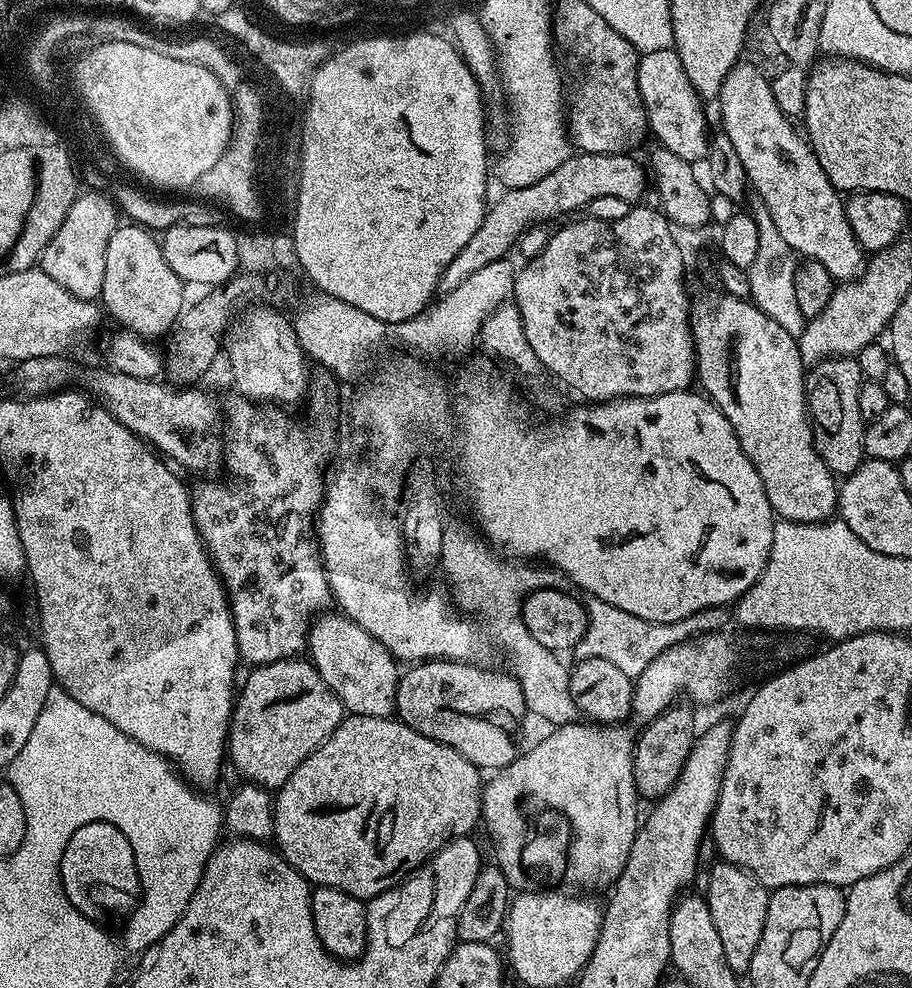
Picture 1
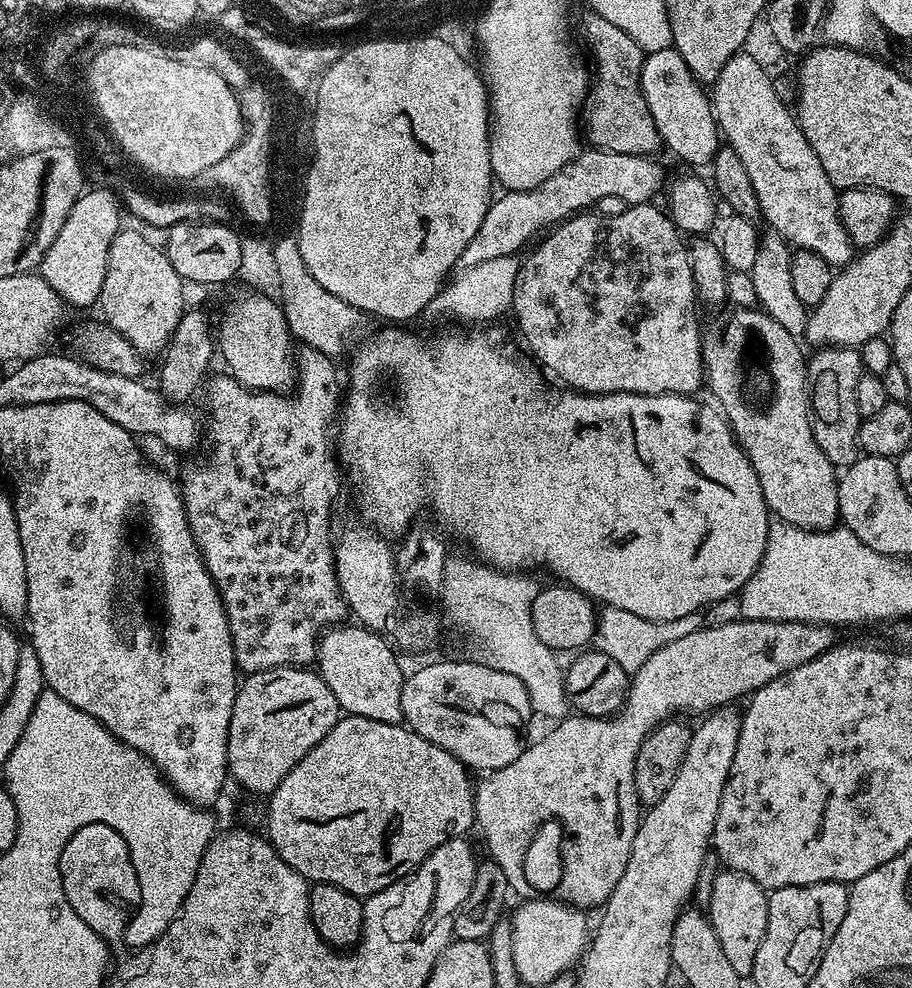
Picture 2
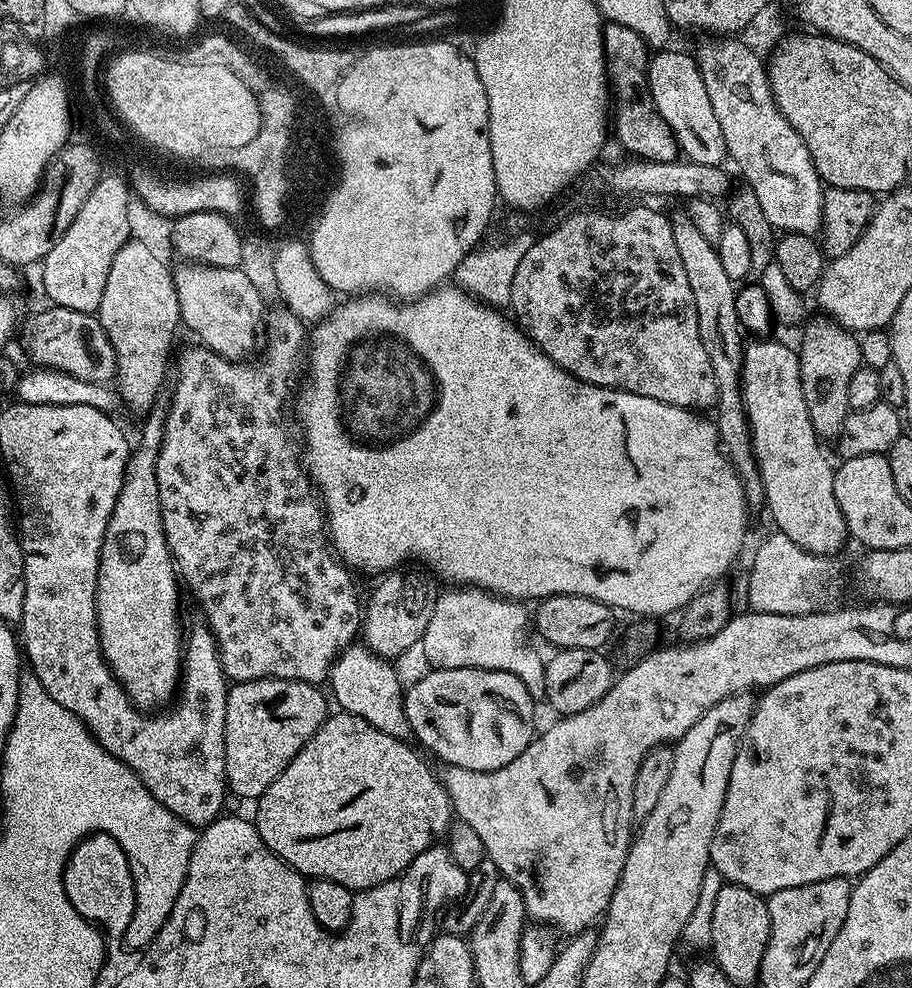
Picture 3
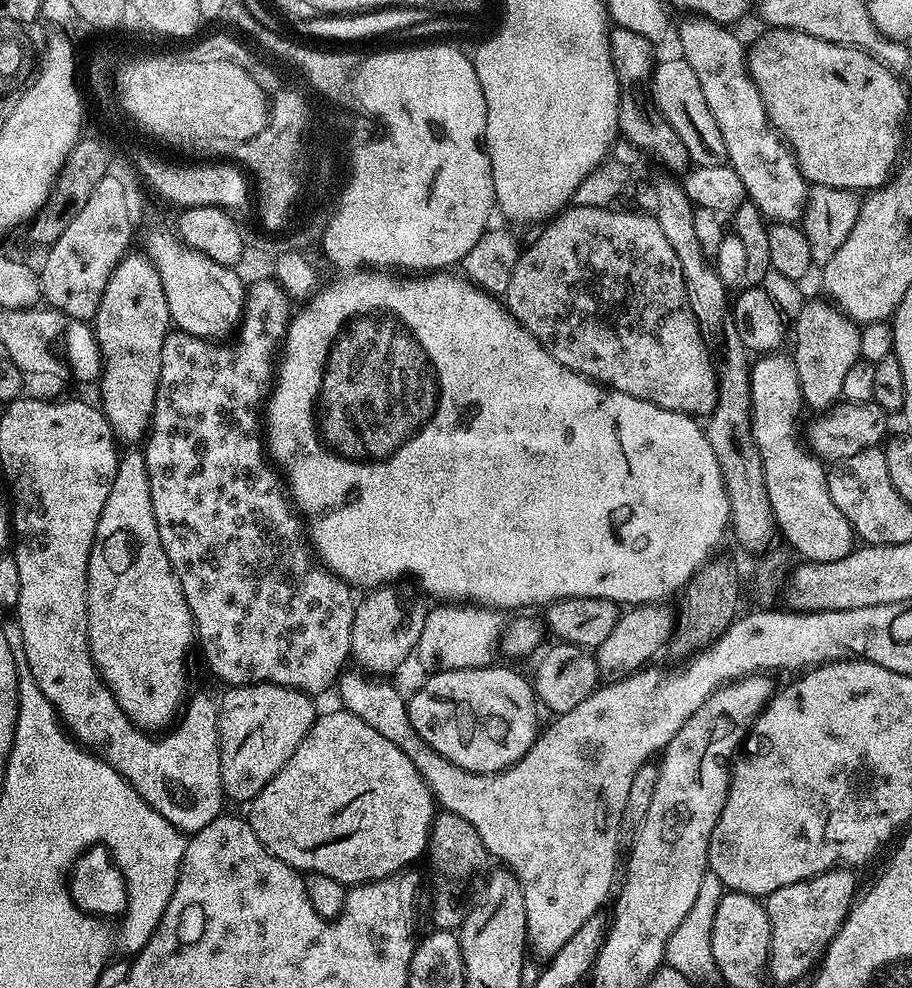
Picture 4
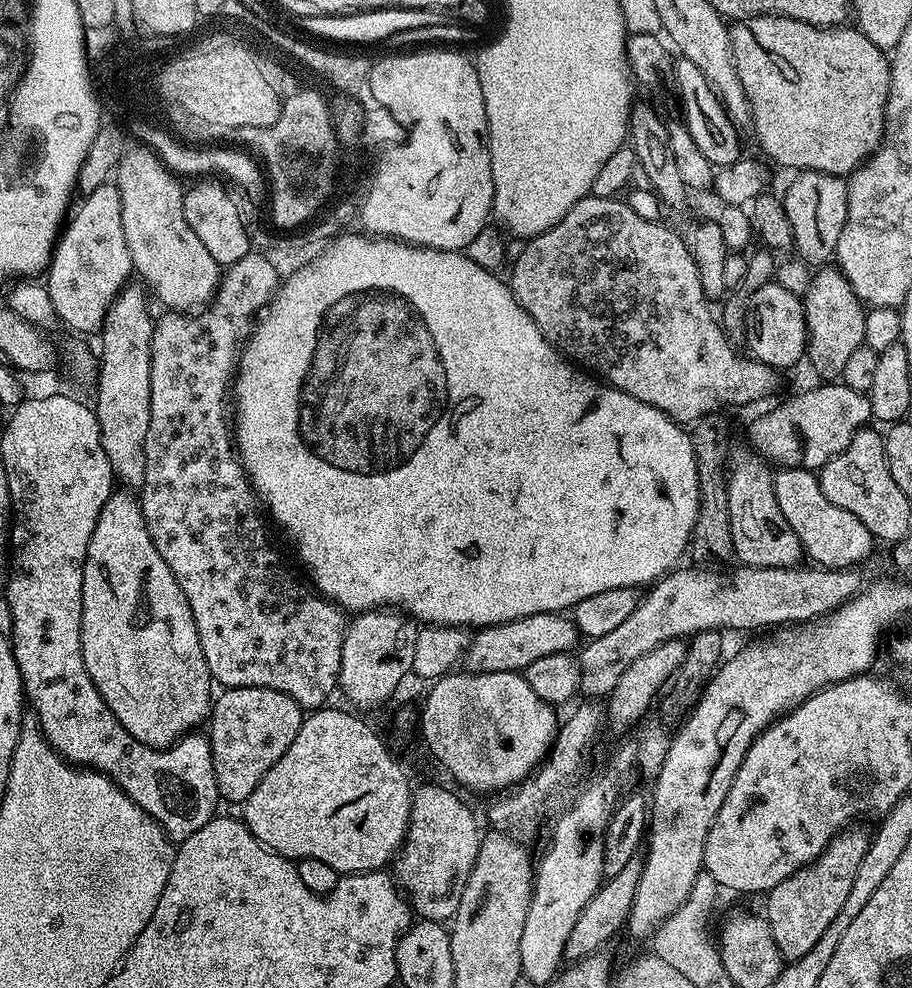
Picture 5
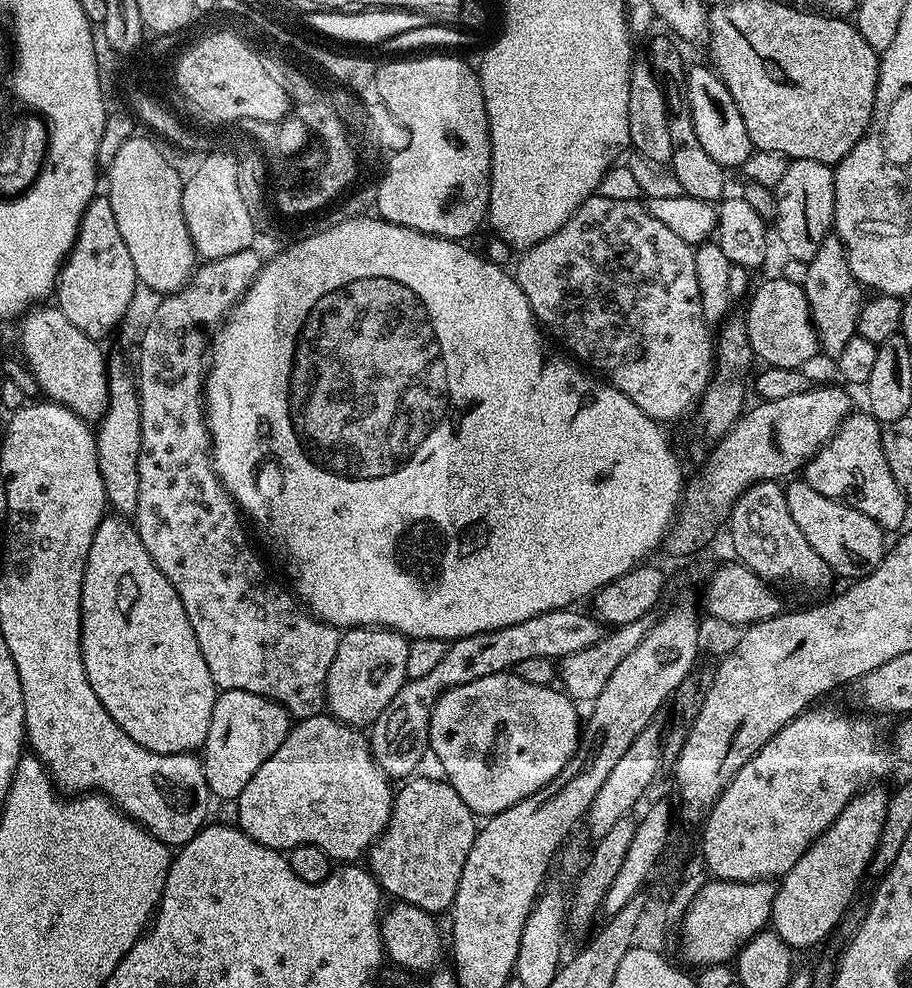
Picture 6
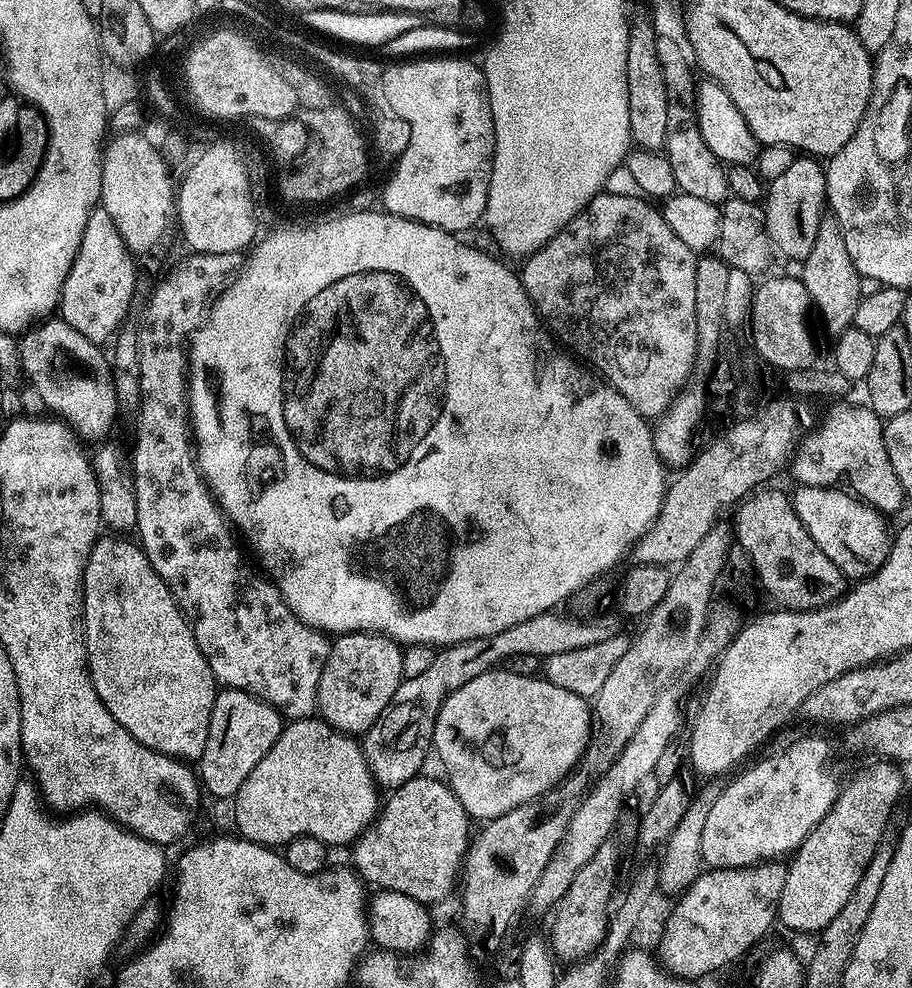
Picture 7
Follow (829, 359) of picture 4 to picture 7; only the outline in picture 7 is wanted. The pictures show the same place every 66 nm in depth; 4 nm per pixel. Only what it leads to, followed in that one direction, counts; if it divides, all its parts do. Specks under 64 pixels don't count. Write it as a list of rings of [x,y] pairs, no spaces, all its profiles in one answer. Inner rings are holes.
[[[825,215],[820,223],[818,238],[814,238],[814,250],[802,261],[802,279],[808,296],[820,316],[824,319],[826,327],[832,334],[839,334],[854,325],[854,314],[858,314],[858,302],[862,295],[862,277],[854,262],[850,258],[850,250],[846,248],[846,238],[836,217]]]

